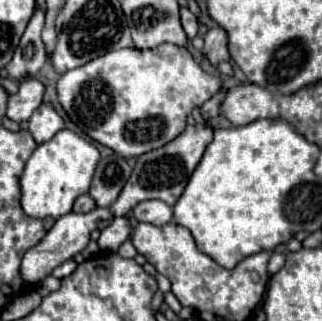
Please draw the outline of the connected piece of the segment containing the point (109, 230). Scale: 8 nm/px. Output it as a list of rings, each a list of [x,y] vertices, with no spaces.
[[[114,217],[114,221],[102,229],[98,245],[104,253],[116,253],[118,247],[130,237],[130,223],[126,217]]]

